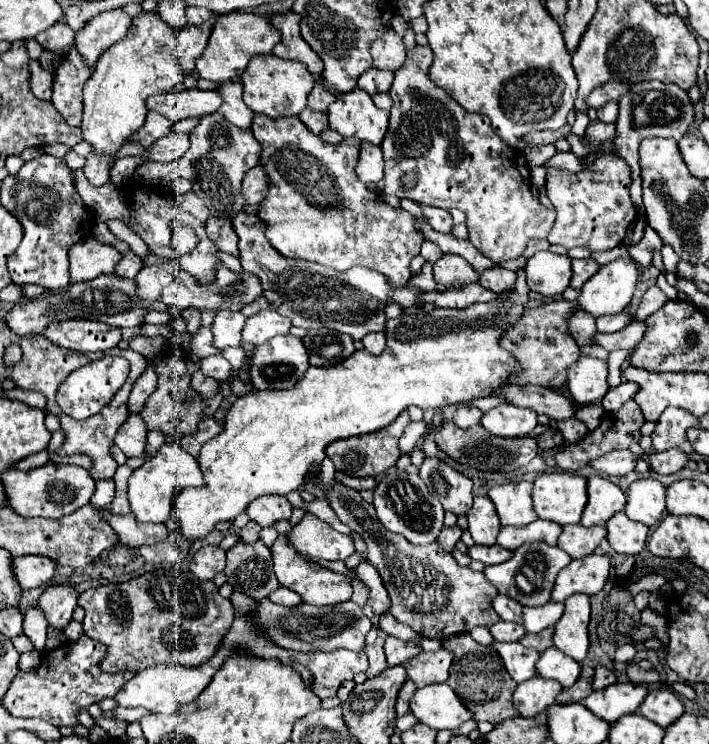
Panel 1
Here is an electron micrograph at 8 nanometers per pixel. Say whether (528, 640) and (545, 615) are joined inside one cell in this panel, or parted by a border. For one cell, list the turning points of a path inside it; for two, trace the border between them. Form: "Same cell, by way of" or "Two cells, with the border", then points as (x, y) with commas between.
Two cells, with the border (527, 633), (538, 633), (542, 630), (548, 629), (549, 627), (555, 627)

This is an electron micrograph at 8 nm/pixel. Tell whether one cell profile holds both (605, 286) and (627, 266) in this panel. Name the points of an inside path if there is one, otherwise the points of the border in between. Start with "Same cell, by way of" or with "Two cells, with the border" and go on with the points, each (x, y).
Same cell, by way of (621, 282)

